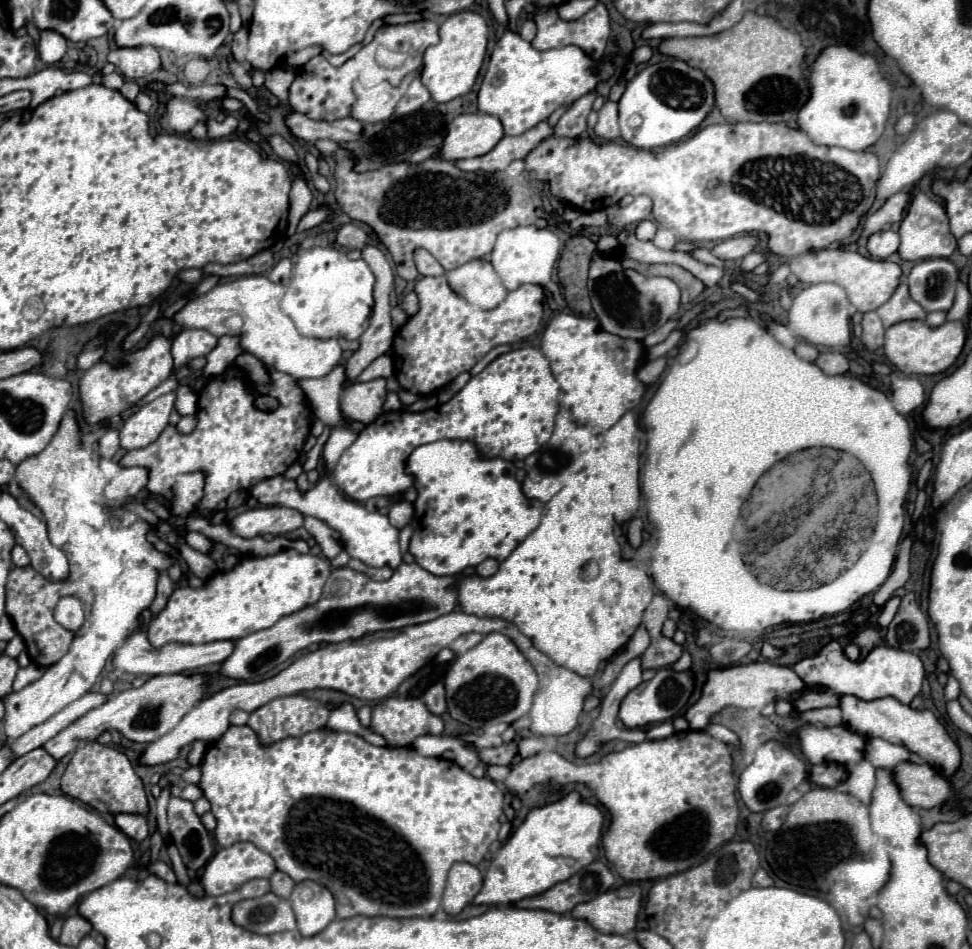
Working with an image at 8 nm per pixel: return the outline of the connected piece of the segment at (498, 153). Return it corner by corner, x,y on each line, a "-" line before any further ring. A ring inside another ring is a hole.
543,120
541,124
533,126
531,130
523,132
521,136
503,136
499,140
499,144
487,152
485,156
477,156
477,158
467,158
467,160
457,160
455,166
465,170
465,172
501,172
505,170
513,160
517,158
525,158
525,154
539,144
543,138
553,134
553,126

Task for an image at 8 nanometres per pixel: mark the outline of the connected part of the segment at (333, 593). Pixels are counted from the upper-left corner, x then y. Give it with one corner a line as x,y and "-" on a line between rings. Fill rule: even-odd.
331,564
331,574
327,582
323,584
321,590
321,600
317,604
309,604
309,608
301,608
301,612
293,612
293,616
283,616
273,628
253,632
235,644
235,652
225,660
221,672
231,678
239,680
255,680
265,666
279,666
285,660
289,660
297,650
307,648
309,644
319,644
319,642
345,642
345,640
355,640
361,638
367,632
377,632
377,630
391,630
391,628
403,628
411,624
421,624
435,620
443,614
453,612
457,604
457,592
459,592
459,578
457,576
433,576
425,572
419,564
401,564
395,574
389,580
375,582
369,580
365,574
351,570
348,566
333,569

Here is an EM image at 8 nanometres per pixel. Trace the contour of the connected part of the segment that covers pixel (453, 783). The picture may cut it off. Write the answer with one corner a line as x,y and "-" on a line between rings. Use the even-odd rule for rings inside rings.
229,726
229,730
215,742
209,744
203,762
201,762
201,780
197,784
203,790
203,796
211,802
211,812
217,818
215,840
221,848
231,846
235,842
253,842
263,852
271,854
277,870
289,874
295,882
313,880
325,884
333,892
335,900
335,920
349,920
351,916
395,916
395,918
435,918
435,920
462,920
457,916
449,916
443,910
443,888
445,878
453,862
469,862
479,864
487,854
489,846
497,840
499,832
499,814
503,812
501,788
489,778
473,778
469,772
461,770
455,762
445,758
425,758
419,756
411,746
405,748
387,748
373,746
365,742
361,736
351,732
329,732
327,728
307,732
299,738
285,738
273,742
269,746
261,744
257,734
249,726

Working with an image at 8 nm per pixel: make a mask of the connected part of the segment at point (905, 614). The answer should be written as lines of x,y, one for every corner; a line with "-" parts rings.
913,592
903,596
895,618
887,626
885,640
891,648
909,652
919,652
929,646
929,620
921,612

